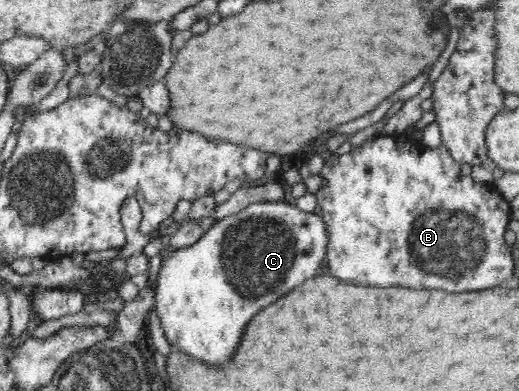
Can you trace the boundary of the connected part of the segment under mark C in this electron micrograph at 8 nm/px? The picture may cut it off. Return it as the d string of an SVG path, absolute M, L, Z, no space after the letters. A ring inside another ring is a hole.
M283 200L254 203L238 214L213 222L201 240L187 248L170 250L169 246L163 246L161 237L157 237L143 249L148 258L161 257L155 290L155 316L161 320L164 337L172 346L177 344L189 358L207 366L227 366L243 344L245 328L251 318L261 312L263 306L283 298L301 282L315 276L317 268L325 263L327 231L321 216L302 212Z

